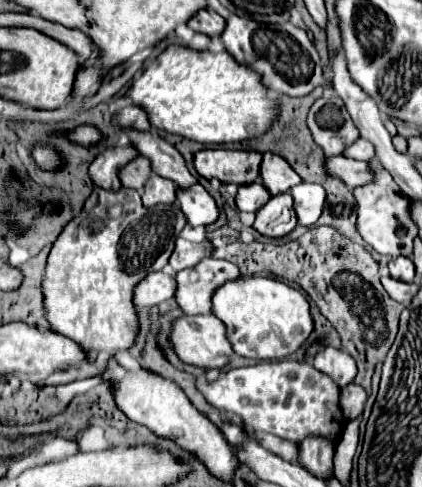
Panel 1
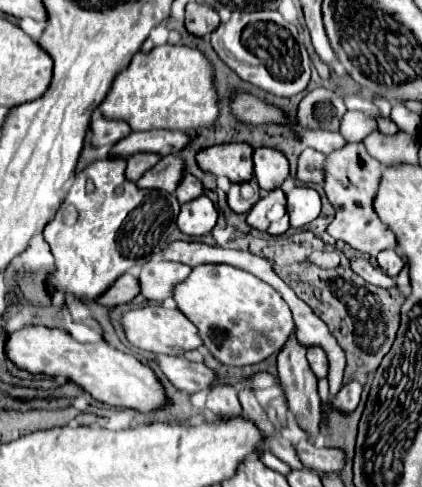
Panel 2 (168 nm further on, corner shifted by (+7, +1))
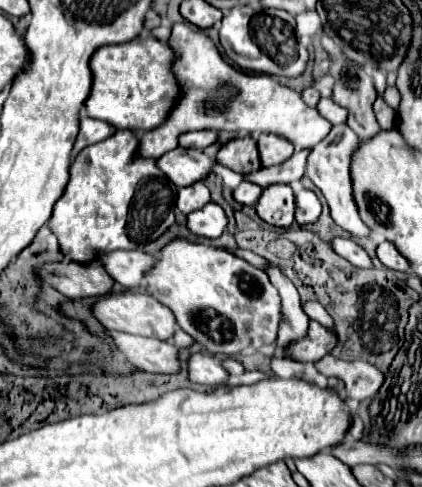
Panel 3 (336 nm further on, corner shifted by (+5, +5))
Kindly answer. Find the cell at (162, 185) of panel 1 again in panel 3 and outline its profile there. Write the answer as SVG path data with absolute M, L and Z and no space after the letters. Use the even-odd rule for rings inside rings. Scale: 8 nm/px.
M174 148L158 160L158 166L176 186L190 186L194 182L204 180L210 174L214 160L206 156L202 150Z

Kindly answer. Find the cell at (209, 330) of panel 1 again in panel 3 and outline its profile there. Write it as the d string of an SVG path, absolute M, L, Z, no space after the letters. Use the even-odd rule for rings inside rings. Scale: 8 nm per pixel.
M126 290L122 294L114 294L110 292L108 296L100 296L94 304L92 304L92 316L108 330L120 330L120 332L128 332L128 334L138 334L138 336L156 336L160 340L168 340L172 338L176 324L174 324L174 316L172 312L164 306L158 304L158 300L154 300L150 294L146 292L136 292L136 290Z

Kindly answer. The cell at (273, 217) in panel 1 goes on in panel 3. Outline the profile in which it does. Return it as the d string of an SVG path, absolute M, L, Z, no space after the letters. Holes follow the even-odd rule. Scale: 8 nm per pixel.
M270 184L256 202L258 216L278 228L288 228L294 224L294 210L296 200L288 184Z

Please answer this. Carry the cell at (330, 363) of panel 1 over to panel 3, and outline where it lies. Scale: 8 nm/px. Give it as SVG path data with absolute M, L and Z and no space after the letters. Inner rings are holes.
M310 320L308 334L296 342L290 342L286 348L286 356L296 362L318 362L338 344L338 336L324 328L320 322Z

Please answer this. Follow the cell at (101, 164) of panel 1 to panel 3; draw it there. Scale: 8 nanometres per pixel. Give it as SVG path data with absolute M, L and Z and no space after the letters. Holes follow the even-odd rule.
M202 130L202 132L186 132L180 136L180 146L182 148L198 148L204 150L206 146L214 144L218 140L216 130Z

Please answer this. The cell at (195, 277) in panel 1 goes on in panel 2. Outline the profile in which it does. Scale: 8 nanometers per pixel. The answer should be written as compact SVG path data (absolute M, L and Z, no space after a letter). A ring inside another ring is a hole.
M150 262L138 270L142 296L154 302L164 302L174 296L176 284L184 282L192 272L190 266L178 262Z

